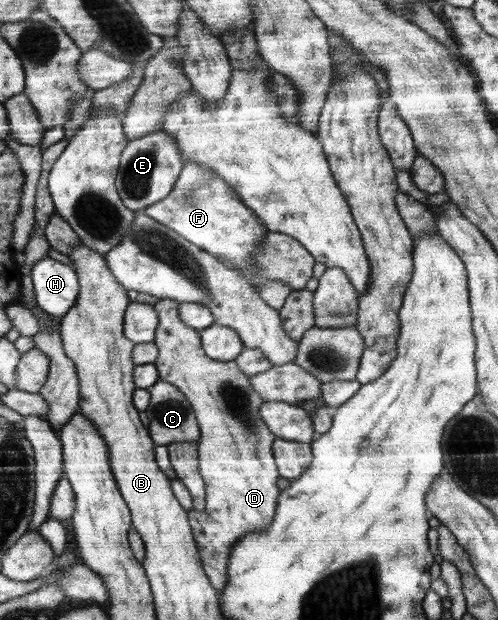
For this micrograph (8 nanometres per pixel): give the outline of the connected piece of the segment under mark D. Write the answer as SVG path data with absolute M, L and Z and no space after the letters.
M169 297L160 298L154 307L159 314L159 326L155 330L155 341L158 350L156 368L159 380L170 382L179 388L190 400L195 410L195 418L202 428L202 436L198 440L199 471L205 483L205 507L203 511L191 512L191 530L195 535L199 553L202 555L203 569L216 590L221 590L227 583L227 562L231 550L238 540L247 532L261 531L274 520L281 493L278 480L282 477L275 463L274 442L277 435L260 419L260 406L263 398L251 386L251 380L240 371L234 361L216 361L208 358L203 350L201 330L189 327L179 317L177 300Z

